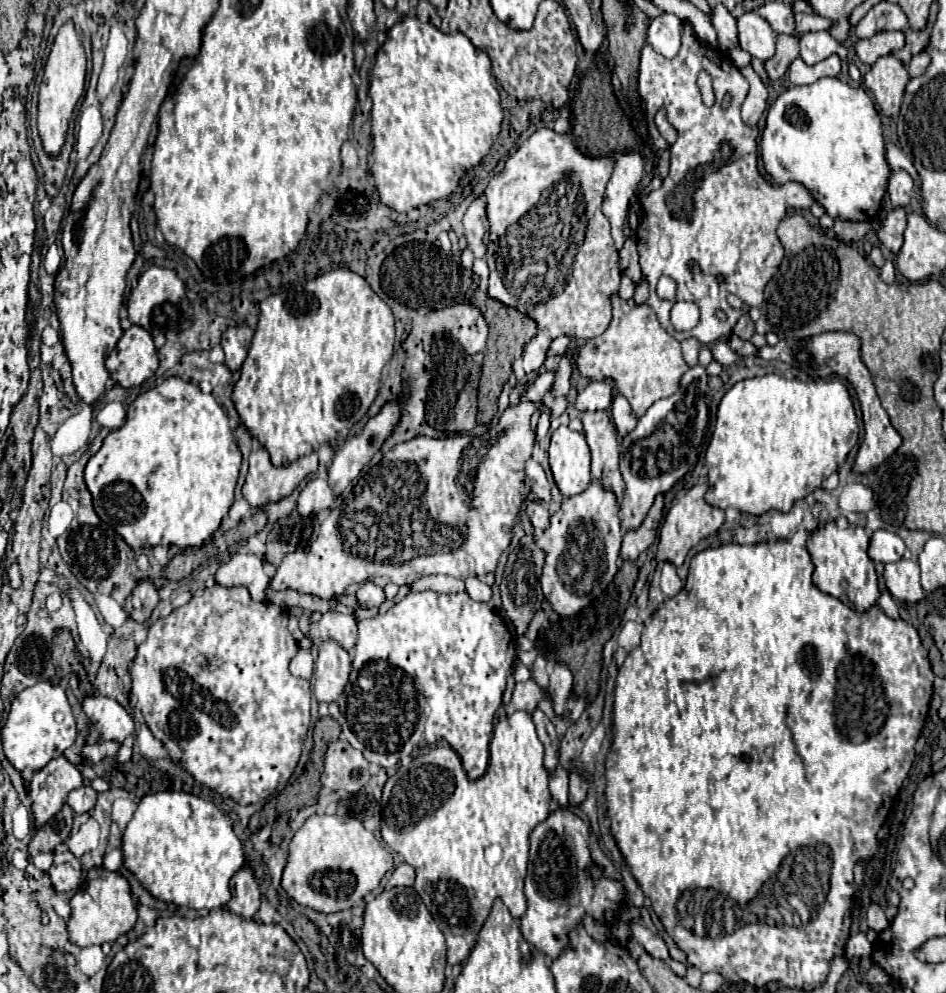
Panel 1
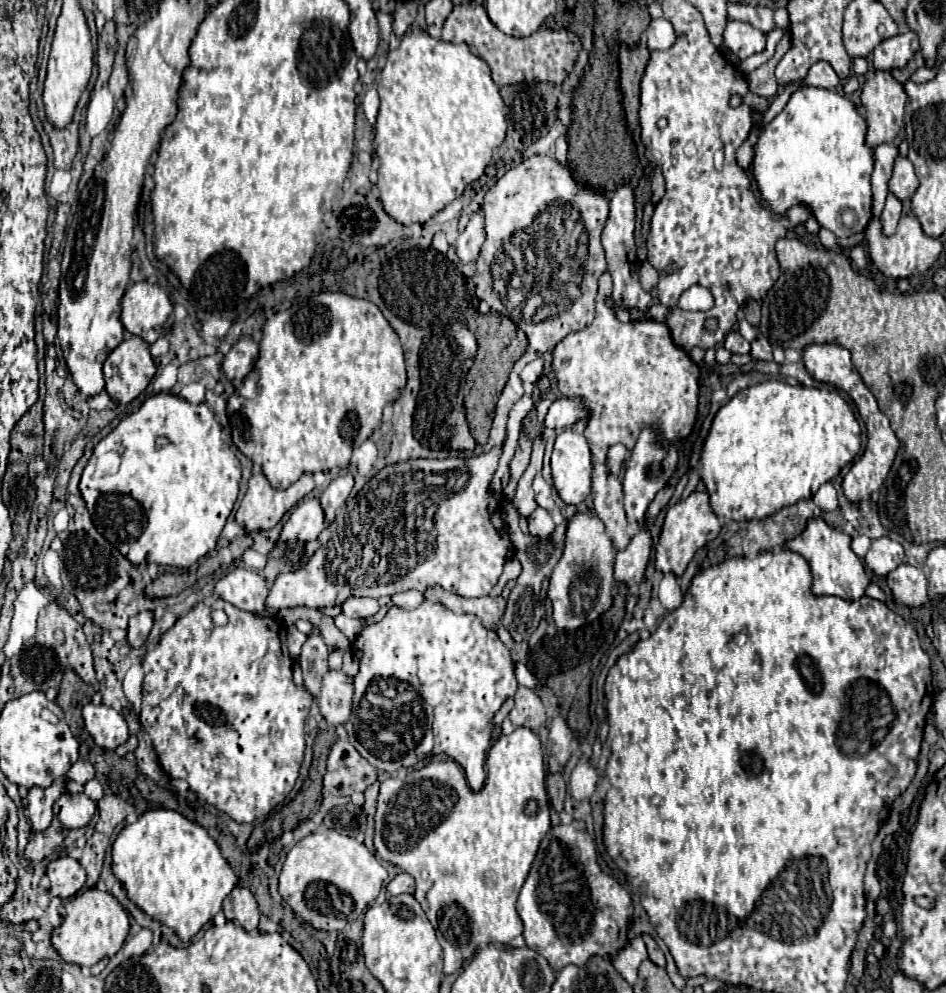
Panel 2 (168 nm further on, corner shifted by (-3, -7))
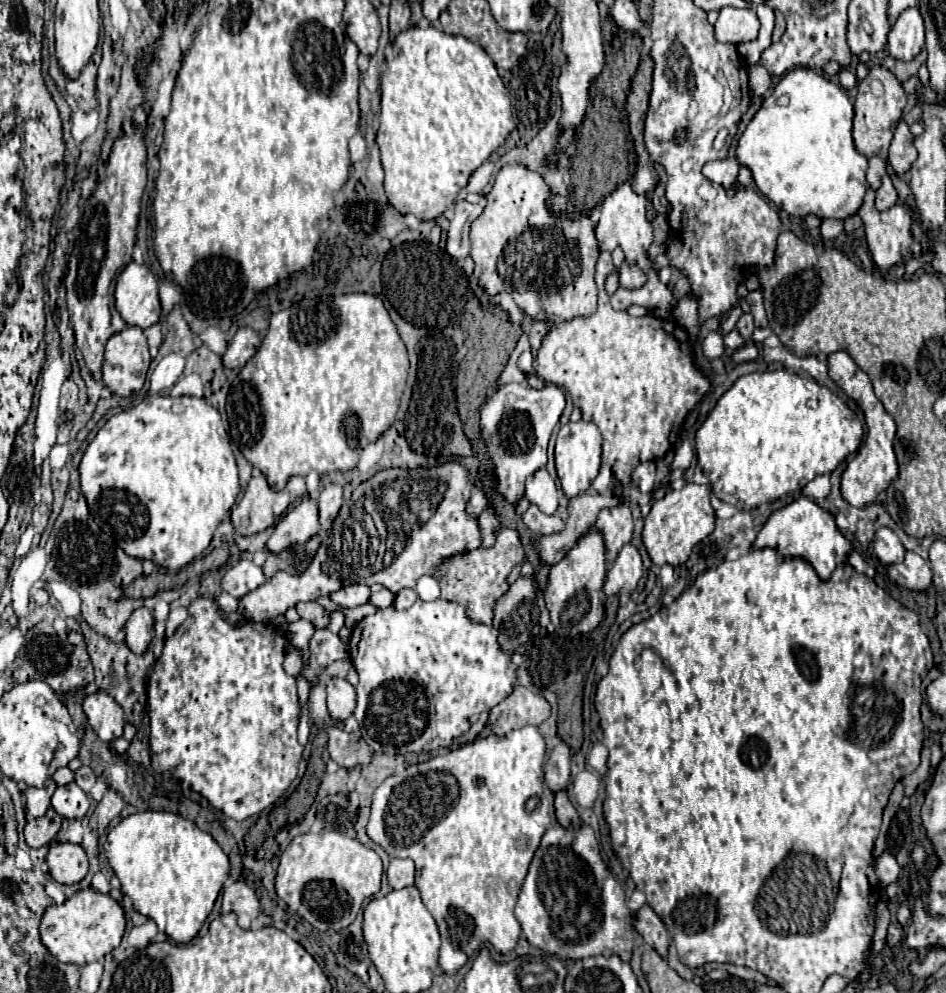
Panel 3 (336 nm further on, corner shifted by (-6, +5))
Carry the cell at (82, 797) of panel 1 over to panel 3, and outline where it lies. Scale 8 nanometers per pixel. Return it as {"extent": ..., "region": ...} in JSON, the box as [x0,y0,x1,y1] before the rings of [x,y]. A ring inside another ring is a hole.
{"extent":[51,783,89,819],"region":[[[69,783],[57,787],[51,797],[51,807],[65,819],[83,819],[89,811],[89,797],[77,783]]]}

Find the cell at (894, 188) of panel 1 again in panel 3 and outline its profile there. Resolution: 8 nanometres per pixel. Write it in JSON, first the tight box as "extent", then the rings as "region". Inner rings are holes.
{"extent":[889,121,917,175],"region":[[[899,121],[891,147],[889,147],[889,165],[897,175],[903,175],[911,169],[913,161],[917,159],[917,151],[913,147],[913,135],[905,121]]]}

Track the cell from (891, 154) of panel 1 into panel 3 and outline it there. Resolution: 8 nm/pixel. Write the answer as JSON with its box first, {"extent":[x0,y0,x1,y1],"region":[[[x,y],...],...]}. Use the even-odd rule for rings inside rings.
{"extent":[867,155,887,191],"region":[[[873,155],[869,159],[869,169],[867,169],[867,181],[869,181],[869,187],[873,191],[877,191],[881,187],[881,179],[887,175],[887,165],[885,165],[885,159],[881,155]]]}

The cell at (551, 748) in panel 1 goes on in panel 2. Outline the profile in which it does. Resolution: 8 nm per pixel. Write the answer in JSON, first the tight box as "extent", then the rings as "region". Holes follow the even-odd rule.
{"extent":[548,773,566,813],"region":[[[548,773],[548,795],[550,795],[550,803],[554,811],[560,813],[564,809],[564,797],[566,797],[566,783],[560,773],[556,775]]]}

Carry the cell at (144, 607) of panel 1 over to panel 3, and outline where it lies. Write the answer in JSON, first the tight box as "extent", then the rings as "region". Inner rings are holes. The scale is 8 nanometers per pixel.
{"extent":[125,607,153,655],"region":[[[139,607],[131,613],[129,621],[125,623],[125,643],[133,653],[141,655],[147,649],[153,637],[153,621],[153,613],[147,607]]]}

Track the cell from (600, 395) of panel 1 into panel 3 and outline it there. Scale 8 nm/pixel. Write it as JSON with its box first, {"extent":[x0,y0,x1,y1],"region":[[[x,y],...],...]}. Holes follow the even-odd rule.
{"extent":[481,383,565,503],"region":[[[509,383],[487,397],[481,409],[481,435],[495,463],[497,491],[517,503],[523,497],[525,479],[547,463],[547,443],[565,409],[565,393],[557,385],[533,389],[527,383]]]}

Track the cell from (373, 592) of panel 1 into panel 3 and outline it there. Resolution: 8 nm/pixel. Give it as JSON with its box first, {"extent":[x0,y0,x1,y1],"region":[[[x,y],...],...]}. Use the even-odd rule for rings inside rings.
{"extent":[331,585,371,607],"region":[[[347,585],[341,587],[337,593],[331,593],[331,599],[339,607],[359,607],[365,605],[371,597],[371,589],[367,585]]]}

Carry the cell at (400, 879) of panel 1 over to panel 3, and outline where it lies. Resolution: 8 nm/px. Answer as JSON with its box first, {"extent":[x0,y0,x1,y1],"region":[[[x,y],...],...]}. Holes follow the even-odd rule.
{"extent":[387,859,415,889],"region":[[[391,859],[387,869],[387,879],[393,889],[403,889],[415,881],[415,865],[411,859]]]}

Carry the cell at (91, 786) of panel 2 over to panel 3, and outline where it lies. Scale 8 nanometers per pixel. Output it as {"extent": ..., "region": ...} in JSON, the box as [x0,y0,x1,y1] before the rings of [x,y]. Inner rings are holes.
{"extent":[75,767,97,793],"region":[[[81,767],[81,769],[77,769],[77,773],[75,773],[75,783],[77,783],[85,793],[89,793],[89,789],[94,786],[95,781],[97,781],[97,775],[95,775],[95,771],[93,771],[91,767]]]}

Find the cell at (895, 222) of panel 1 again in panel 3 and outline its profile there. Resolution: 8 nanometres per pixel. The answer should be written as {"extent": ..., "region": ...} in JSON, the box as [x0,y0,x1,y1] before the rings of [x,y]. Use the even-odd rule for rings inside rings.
{"extent":[875,175,897,211],"region":[[[885,175],[885,177],[883,177],[883,183],[881,183],[879,191],[877,191],[875,207],[877,207],[879,211],[885,211],[885,209],[891,209],[895,203],[897,203],[897,191],[895,191],[895,187],[893,187],[893,183],[891,183],[891,177]]]}

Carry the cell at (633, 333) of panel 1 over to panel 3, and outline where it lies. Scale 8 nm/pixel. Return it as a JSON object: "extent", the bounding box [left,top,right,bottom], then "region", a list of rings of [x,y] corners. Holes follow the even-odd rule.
{"extent":[535,259,711,483],"region":[[[601,259],[597,261],[597,283],[601,283],[601,293],[599,293],[599,305],[597,305],[597,311],[591,315],[591,317],[575,317],[573,321],[567,321],[567,323],[559,323],[555,327],[551,327],[551,331],[545,335],[543,339],[543,345],[541,349],[537,351],[537,357],[535,357],[535,373],[547,381],[547,383],[553,383],[553,385],[559,385],[559,387],[565,387],[567,393],[571,395],[575,407],[579,407],[583,411],[583,421],[591,421],[599,427],[601,435],[603,435],[603,443],[605,443],[605,449],[603,449],[603,461],[611,463],[611,469],[613,469],[613,475],[617,477],[617,481],[621,483],[629,483],[631,479],[631,471],[639,465],[639,463],[645,463],[645,461],[653,461],[653,459],[661,459],[665,457],[665,453],[673,447],[671,439],[675,435],[675,431],[683,425],[685,417],[697,407],[697,403],[701,401],[701,397],[709,391],[711,383],[709,379],[697,369],[697,365],[693,363],[693,353],[691,353],[691,343],[685,335],[685,331],[681,331],[675,323],[665,323],[663,319],[657,319],[653,315],[645,315],[645,317],[629,317],[625,311],[615,311],[609,303],[609,297],[603,289],[603,275],[605,269],[601,269]]]}

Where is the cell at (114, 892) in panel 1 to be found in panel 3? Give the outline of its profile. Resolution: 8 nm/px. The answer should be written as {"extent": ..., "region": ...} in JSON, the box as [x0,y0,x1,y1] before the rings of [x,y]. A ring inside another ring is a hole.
{"extent":[41,887,125,965],"region":[[[93,887],[77,891],[63,905],[51,905],[41,921],[41,941],[63,963],[85,965],[103,959],[109,951],[119,947],[125,933],[125,911],[109,895]]]}

